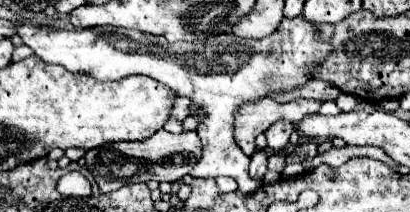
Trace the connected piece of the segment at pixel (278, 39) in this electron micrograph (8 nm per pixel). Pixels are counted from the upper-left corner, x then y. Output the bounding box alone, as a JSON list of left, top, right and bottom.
[18,17,330,193]

